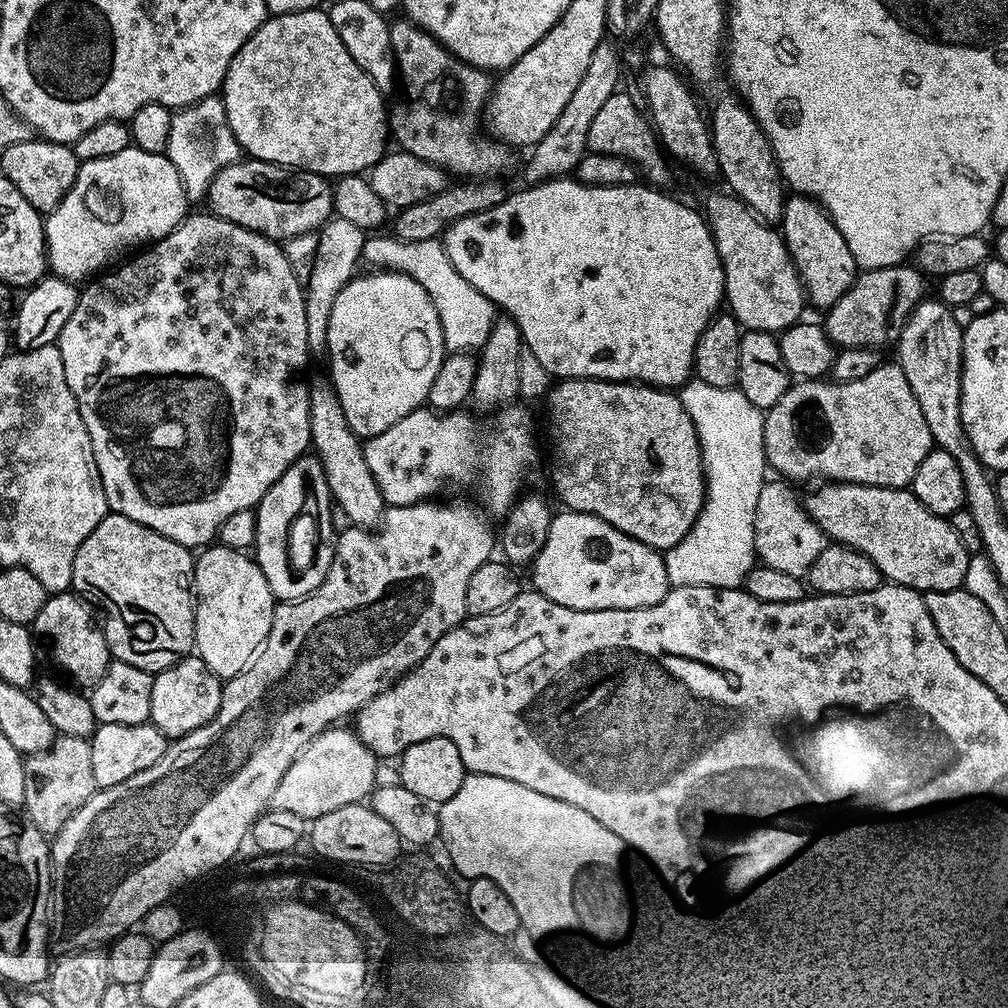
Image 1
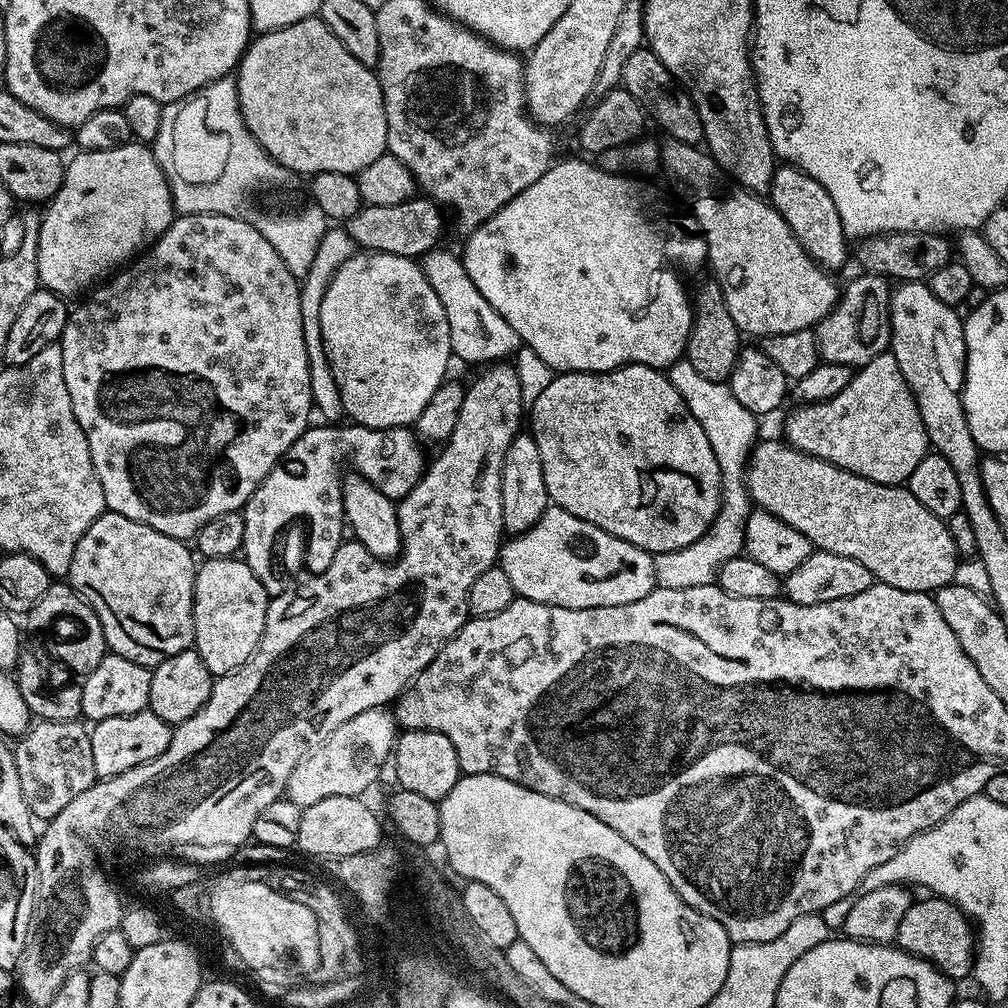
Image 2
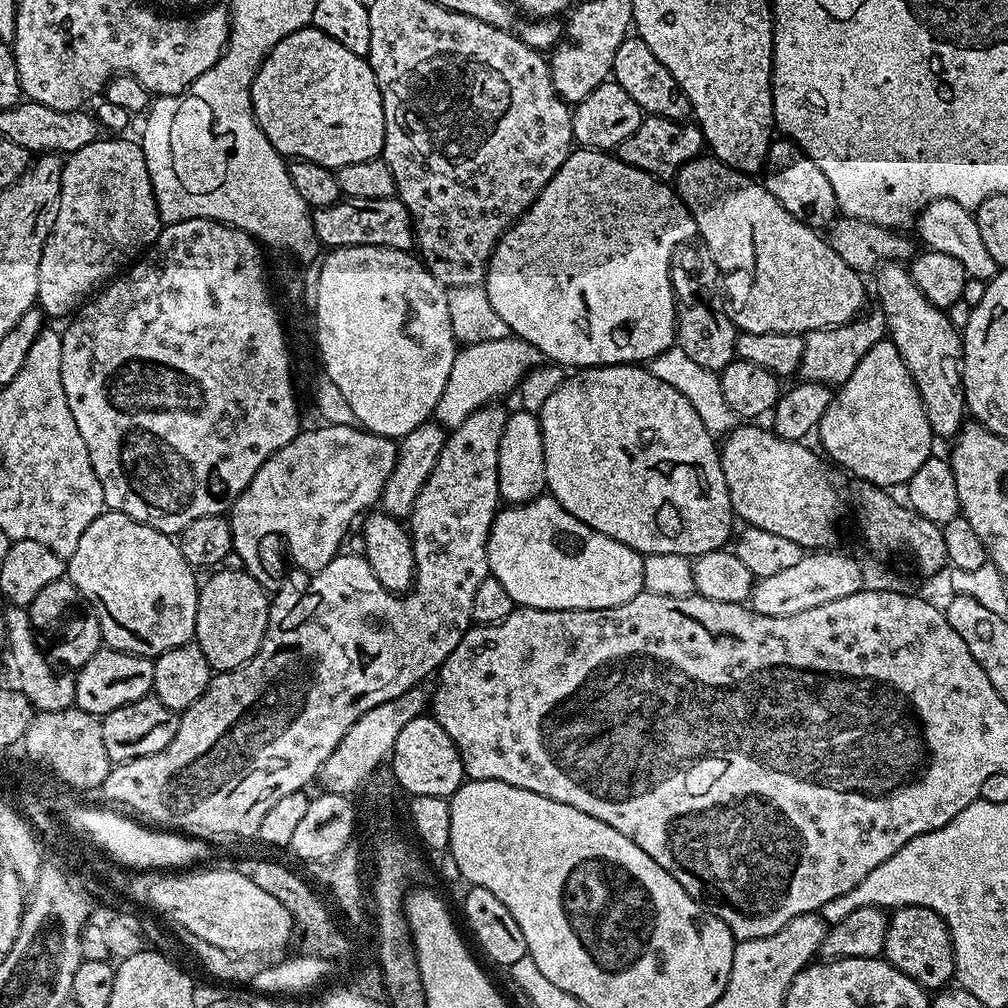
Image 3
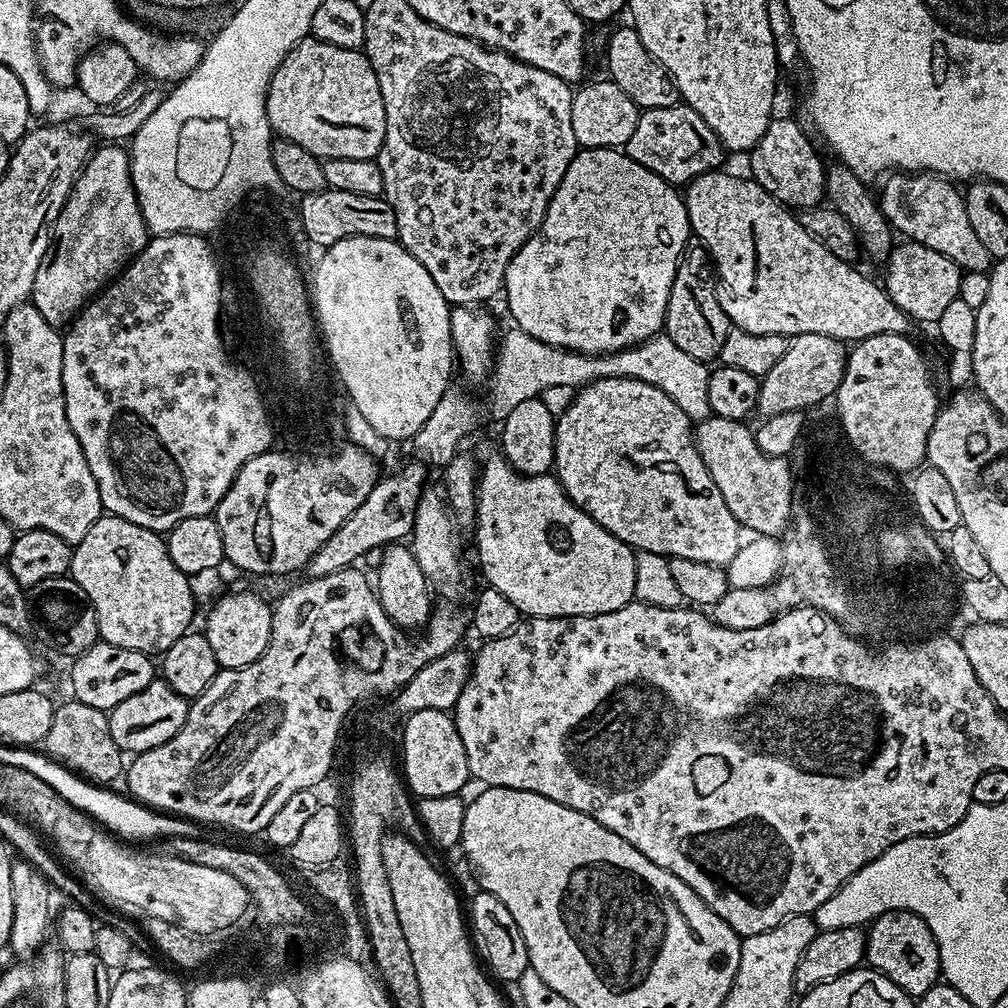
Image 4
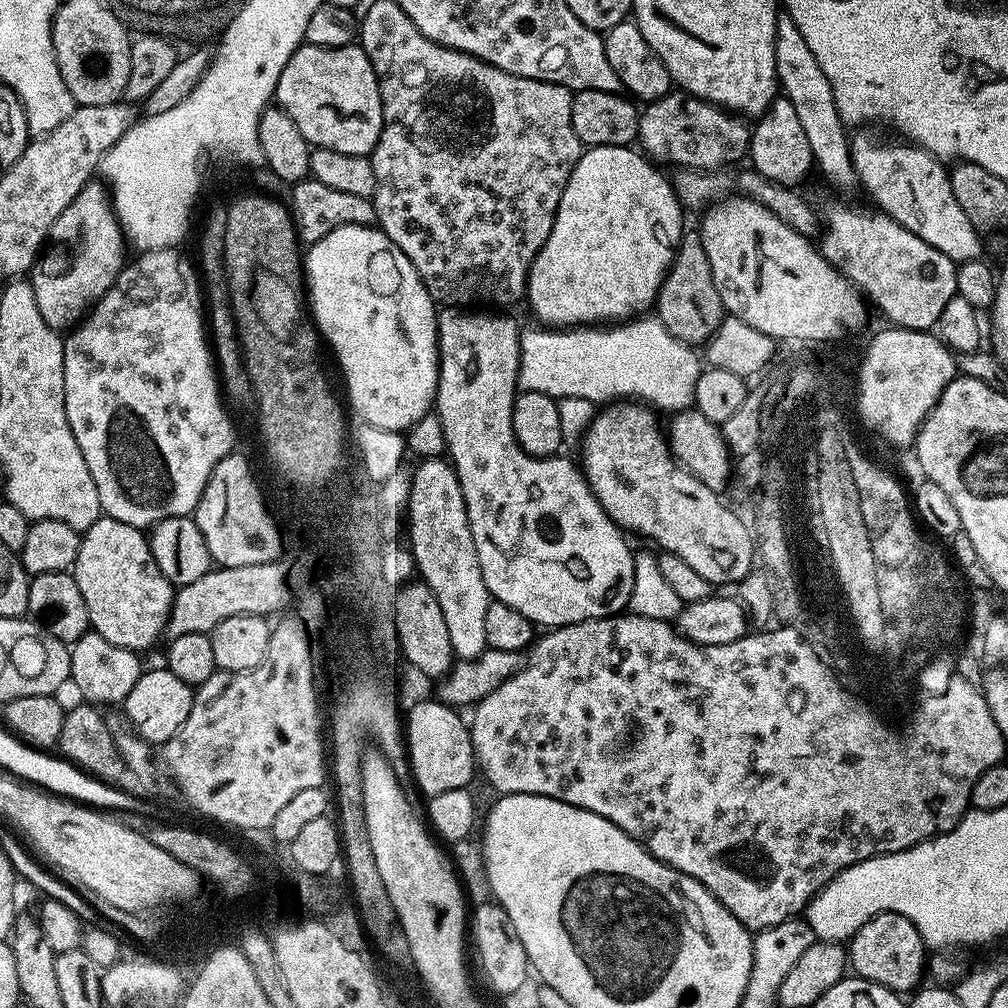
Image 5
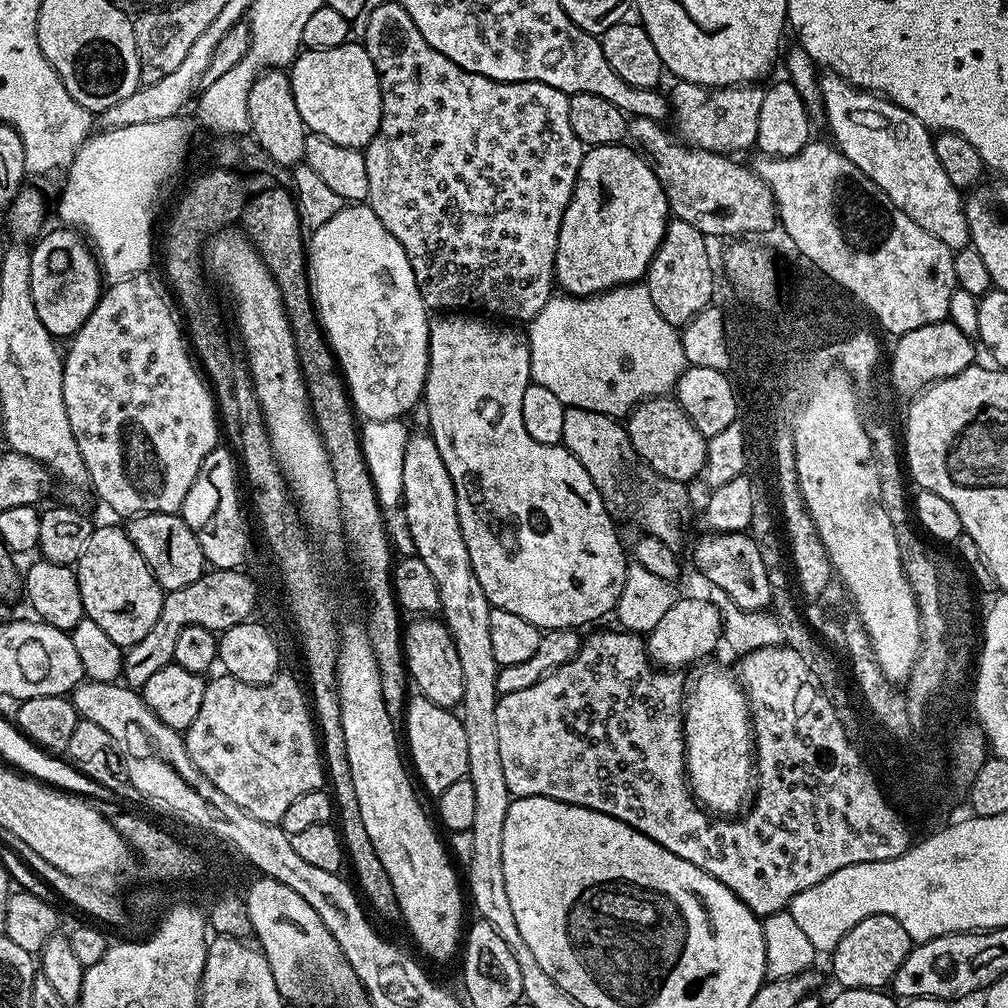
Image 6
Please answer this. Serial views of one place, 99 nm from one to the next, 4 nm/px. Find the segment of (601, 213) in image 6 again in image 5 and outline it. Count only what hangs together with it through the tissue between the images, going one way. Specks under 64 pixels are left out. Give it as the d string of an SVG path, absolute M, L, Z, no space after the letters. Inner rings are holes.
M598 146L581 151L580 160L574 166L574 170L566 182L566 190L562 190L562 198L558 202L558 214L554 218L550 238L546 238L542 250L538 250L538 254L528 271L526 304L532 307L532 312L540 319L537 321L541 325L563 330L573 326L600 326L605 322L627 322L647 313L655 305L656 296L659 294L664 281L664 275L668 272L668 267L676 256L676 249L680 247L680 241L686 232L683 216L685 213L682 211L680 199L677 198L676 192L672 189L671 179L667 175L663 176L659 171L663 172L651 159L645 158L632 146L622 148Z

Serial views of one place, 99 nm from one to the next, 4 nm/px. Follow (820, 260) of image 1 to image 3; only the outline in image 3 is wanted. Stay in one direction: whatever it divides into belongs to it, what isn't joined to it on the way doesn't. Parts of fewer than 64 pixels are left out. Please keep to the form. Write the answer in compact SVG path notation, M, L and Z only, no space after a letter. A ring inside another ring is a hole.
M787 138L773 139L772 145L768 147L768 156L764 159L762 169L762 183L794 218L798 218L803 224L820 230L832 223L838 215L834 189L818 165L804 153L793 140Z

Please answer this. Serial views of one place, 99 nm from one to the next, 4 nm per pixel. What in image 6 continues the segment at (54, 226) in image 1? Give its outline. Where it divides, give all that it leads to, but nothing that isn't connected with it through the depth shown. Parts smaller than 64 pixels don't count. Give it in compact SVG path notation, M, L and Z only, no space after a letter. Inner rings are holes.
M41 235L31 249L30 290L34 294L34 310L53 338L71 338L90 318L102 295L102 269L98 257L83 239L76 236Z

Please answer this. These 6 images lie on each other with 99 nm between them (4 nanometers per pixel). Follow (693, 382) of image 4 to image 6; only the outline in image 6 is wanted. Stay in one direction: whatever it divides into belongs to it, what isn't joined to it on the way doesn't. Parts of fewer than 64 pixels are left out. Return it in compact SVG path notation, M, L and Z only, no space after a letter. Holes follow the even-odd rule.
M644 282L622 284L619 288L610 288L607 292L598 292L586 297L554 294L548 299L546 306L542 306L542 310L538 310L536 317L527 325L526 339L530 350L531 383L546 386L546 390L551 390L558 397L558 402L564 404L565 409L578 407L582 410L598 411L600 414L615 418L627 417L636 405L647 400L648 397L667 397L675 389L686 367L677 325L666 322L666 318L658 314L658 306L654 306L648 293L647 283Z

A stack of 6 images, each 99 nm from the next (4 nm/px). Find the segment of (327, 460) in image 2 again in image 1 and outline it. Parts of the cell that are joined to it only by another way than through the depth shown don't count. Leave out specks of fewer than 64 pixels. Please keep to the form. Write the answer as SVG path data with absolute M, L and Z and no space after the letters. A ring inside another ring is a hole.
M512 402L499 409L488 429L479 428L465 410L437 412L421 406L394 422L390 430L367 437L362 444L366 466L370 466L370 474L374 474L384 492L385 505L428 502L444 487L468 488L480 476L483 511L489 517L504 517L521 495L520 487L528 471L536 464L536 432L532 429L532 416L523 406ZM314 454L298 457L284 471L282 478L278 478L278 482L274 482L274 486L270 486L270 490L266 490L266 494L254 509L256 513L254 559L256 565L262 570L262 574L266 574L266 582L270 582L272 595L280 602L301 600L302 597L318 590L318 586L322 586L322 582L330 570L330 562L334 558L336 548L328 548L328 544L324 544L324 548L320 548L320 560L316 560L316 568L308 568L308 572L304 572L304 576L300 576L300 580L292 580L292 576L288 576L288 568L284 568L284 524L288 524L288 516L292 516L292 512L296 512L296 508L300 508L300 500L304 500L304 496L308 496L308 492L316 492L316 496L320 496L320 528L324 528L324 536L328 536L328 532L332 528L331 510L334 501L328 494L328 483L324 477L320 460Z

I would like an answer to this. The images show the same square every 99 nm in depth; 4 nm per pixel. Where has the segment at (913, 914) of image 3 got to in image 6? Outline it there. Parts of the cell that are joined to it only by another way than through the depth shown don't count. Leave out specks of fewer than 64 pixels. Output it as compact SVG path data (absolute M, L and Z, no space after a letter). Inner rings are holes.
M874 914L870 918L862 918L850 930L830 953L832 959L832 976L840 983L841 989L875 988L884 990L891 985L894 974L911 954L914 941L898 918L886 914Z

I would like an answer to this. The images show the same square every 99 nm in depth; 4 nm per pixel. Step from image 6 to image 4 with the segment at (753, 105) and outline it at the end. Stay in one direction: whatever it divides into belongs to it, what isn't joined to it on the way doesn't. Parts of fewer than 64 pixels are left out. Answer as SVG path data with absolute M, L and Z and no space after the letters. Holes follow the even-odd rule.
M683 102L674 106L643 109L638 118L638 127L634 129L634 134L630 134L626 151L631 160L646 166L646 170L658 174L667 184L673 186L686 186L694 178L719 169L723 165L720 163L723 162L724 156L726 157L724 143L718 138L718 134L714 134L714 130L710 130L710 126L706 126L706 118L702 118L698 110Z

